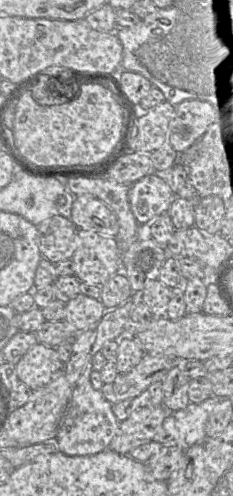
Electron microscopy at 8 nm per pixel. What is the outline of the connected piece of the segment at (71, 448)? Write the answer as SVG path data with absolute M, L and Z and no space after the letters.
M87 361L72 389L54 440L56 450L68 456L95 455L108 449L119 428L120 422L113 413L112 404L104 398L100 390L95 390L90 384L91 371L91 362Z

